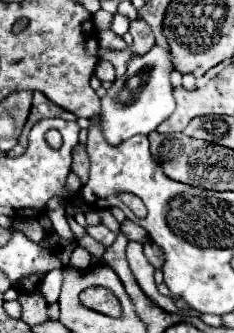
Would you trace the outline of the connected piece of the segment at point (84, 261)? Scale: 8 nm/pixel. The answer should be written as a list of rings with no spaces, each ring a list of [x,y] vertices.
[[[78,246],[72,252],[69,261],[69,267],[86,269],[90,267],[91,254],[84,248]]]

